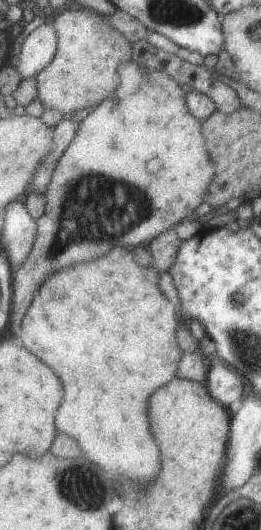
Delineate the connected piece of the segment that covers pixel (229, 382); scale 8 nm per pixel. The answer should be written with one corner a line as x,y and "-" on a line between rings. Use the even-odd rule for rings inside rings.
213,359
207,374
207,386
210,396
222,406
229,407
242,396
242,376
224,362

